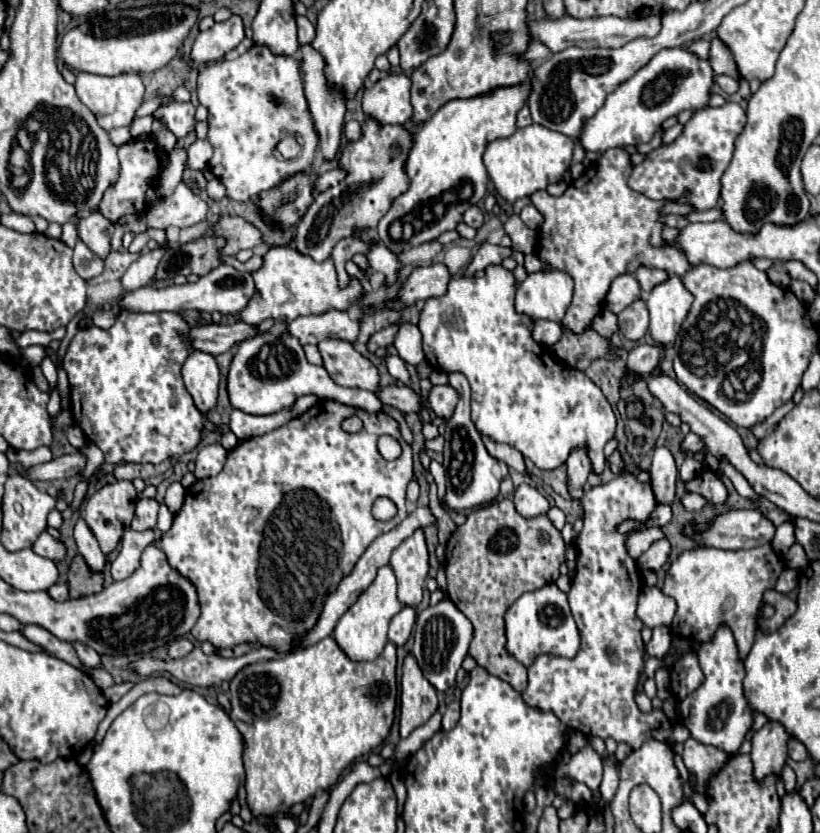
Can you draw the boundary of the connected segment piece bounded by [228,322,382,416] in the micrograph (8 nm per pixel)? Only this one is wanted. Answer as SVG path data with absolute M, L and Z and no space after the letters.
M286 322L274 324L274 328L268 330L264 336L254 338L252 342L238 344L238 352L234 354L228 372L228 398L234 408L246 414L266 416L292 406L298 396L316 394L318 398L330 398L348 406L362 408L366 412L382 410L382 400L376 396L376 392L338 386L336 382L332 382L322 366L308 364L300 342L296 342L296 338L292 338L284 330L284 326Z

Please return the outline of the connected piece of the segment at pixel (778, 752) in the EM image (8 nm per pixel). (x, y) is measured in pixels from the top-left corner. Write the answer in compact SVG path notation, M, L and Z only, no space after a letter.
M766 722L752 738L752 762L754 762L754 774L756 778L764 778L764 774L776 774L780 776L780 770L786 762L786 756L788 756L788 744L790 740L790 734L786 732L786 728L780 724L780 722Z

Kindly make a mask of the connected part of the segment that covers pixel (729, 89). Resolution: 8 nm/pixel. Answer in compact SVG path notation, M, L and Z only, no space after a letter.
M714 74L714 82L726 92L726 94L734 94L738 90L738 80L726 74Z

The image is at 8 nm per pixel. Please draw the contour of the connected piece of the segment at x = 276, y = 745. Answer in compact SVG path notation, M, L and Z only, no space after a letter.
M324 638L320 640L316 646L298 650L298 652L290 652L284 654L284 658L274 658L274 660L264 660L258 662L254 666L246 666L244 670L240 670L240 674L236 674L236 678L232 678L230 682L230 700L232 700L232 710L230 710L230 718L234 720L236 728L240 730L242 738L244 738L244 768L246 768L246 792L248 792L248 804L254 816L258 814L266 814L266 816L276 816L282 814L284 810L288 810L292 804L304 802L308 798L312 798L314 794L318 794L320 790L328 790L330 786L334 786L338 782L338 778L342 776L344 770L350 768L350 764L368 754L370 750L378 748L382 744L382 740L388 736L390 726L394 722L394 710L398 699L398 683L396 678L397 667L397 649L392 642L386 644L386 648L382 650L382 654L366 664L354 664L344 652L342 648L336 644L334 638Z

